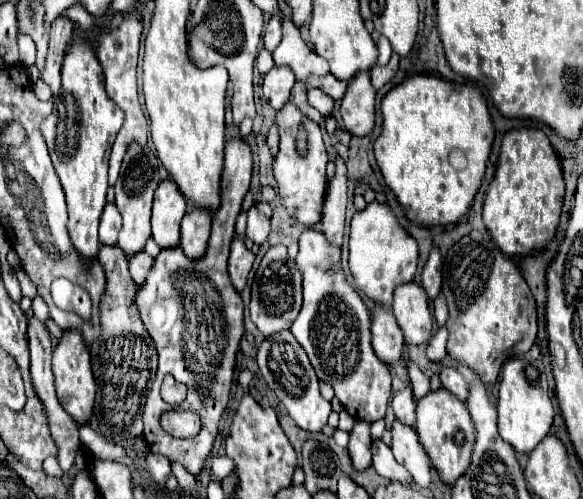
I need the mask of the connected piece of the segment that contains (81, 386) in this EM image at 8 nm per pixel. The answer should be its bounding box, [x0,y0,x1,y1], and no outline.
[53,331,95,425]

